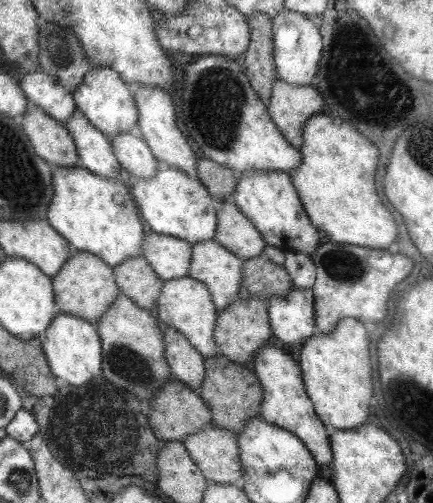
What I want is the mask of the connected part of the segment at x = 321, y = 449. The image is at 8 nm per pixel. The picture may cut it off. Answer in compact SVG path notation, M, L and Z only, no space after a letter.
M274 346L262 348L249 363L249 367L264 390L259 417L268 424L286 429L299 437L305 443L306 448L313 453L320 470L324 470L327 474L328 468L333 464L333 452L330 452L328 448L324 426L320 424L321 419L314 413L312 401L309 399L309 394L306 393L305 380L302 380L299 364L292 356L284 354L282 350Z

